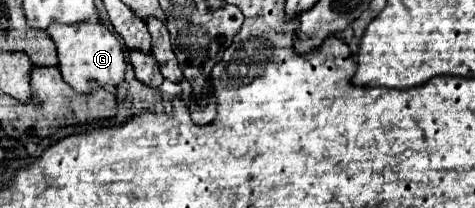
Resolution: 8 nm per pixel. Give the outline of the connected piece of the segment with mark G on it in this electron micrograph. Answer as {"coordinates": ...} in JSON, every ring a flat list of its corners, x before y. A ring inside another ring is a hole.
{"coordinates":[[84,21,84,23,74,23,74,25,64,25,64,23,50,23,46,29,48,35,54,39,56,49,58,49,58,67,68,85,72,85,76,91,84,93,94,87,92,83,98,85,110,85,116,87,124,79,124,49,118,41,118,37,100,21]]}

